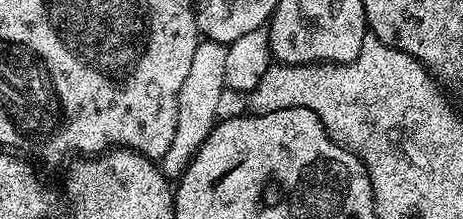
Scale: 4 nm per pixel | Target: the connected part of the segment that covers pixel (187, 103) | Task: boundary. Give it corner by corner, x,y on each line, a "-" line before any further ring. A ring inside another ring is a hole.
199,41
196,56
192,56
192,68
188,68
188,80
178,93
178,123
176,136
172,136
172,144
168,152
160,159
162,173
171,180
182,177
194,154
204,144
204,140
214,131
216,125
216,104
220,92
226,88
225,54
227,47
218,42

